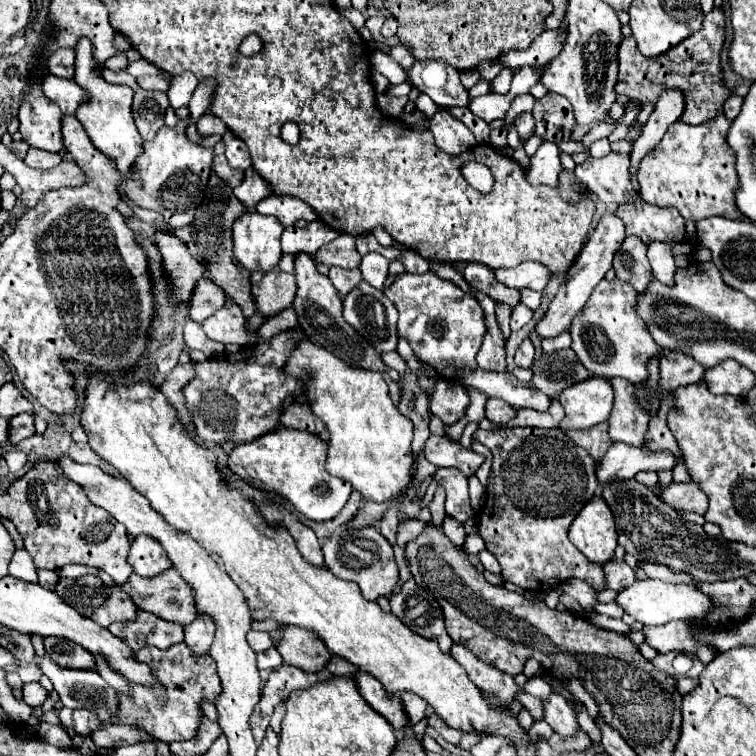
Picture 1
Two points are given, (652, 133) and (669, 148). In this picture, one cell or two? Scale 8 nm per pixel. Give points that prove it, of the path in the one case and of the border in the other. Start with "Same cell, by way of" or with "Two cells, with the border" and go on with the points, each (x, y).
Two cells, with the border (637, 175), (637, 170), (643, 158), (660, 144), (667, 128), (670, 128), (671, 124), (679, 121)

